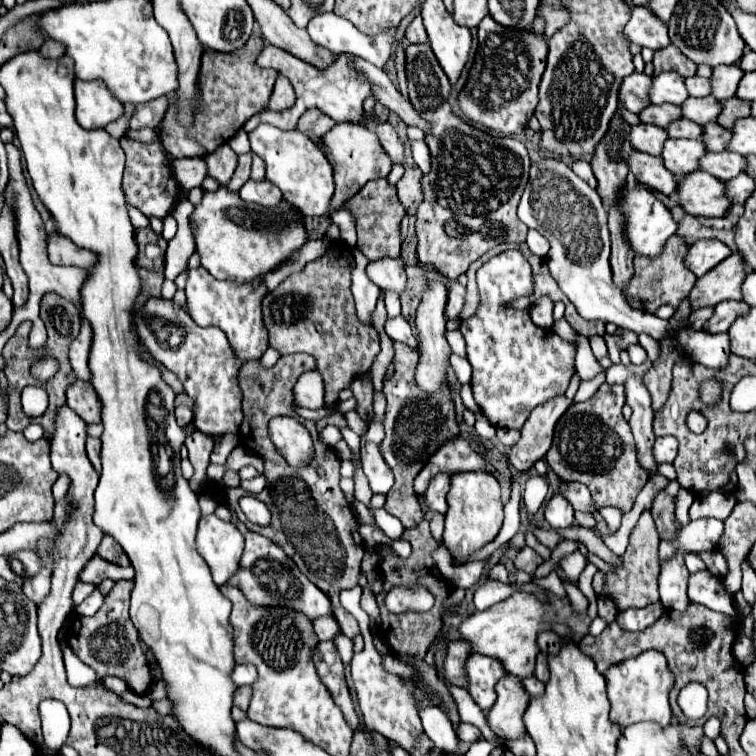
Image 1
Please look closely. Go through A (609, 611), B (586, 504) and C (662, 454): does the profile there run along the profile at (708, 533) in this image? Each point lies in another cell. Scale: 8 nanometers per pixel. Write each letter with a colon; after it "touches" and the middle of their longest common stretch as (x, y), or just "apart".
A: apart
B: apart
C: apart

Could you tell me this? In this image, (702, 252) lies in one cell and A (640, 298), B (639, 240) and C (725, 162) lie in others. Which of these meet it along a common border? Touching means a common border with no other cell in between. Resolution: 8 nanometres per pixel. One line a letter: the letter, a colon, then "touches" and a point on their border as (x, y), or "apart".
A: touches (686, 266)
B: apart
C: apart

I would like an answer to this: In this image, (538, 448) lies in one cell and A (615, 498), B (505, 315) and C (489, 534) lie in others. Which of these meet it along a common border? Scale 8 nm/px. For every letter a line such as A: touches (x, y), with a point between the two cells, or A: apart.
A: touches (554, 430)
B: touches (539, 405)
C: apart

